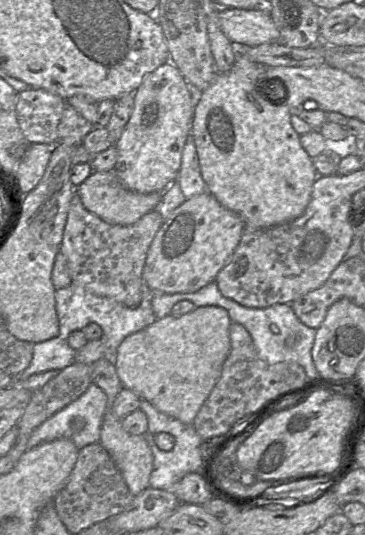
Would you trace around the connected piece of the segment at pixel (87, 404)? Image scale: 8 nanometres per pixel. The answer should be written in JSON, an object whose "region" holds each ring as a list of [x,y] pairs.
{"region":[[[91,383],[79,398],[53,414],[50,418],[34,429],[29,437],[27,448],[31,449],[44,442],[61,438],[71,440],[79,450],[86,445],[99,442],[106,405],[106,393],[99,386]]]}

